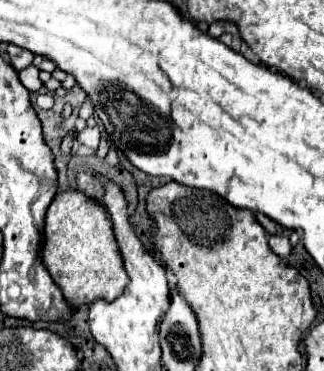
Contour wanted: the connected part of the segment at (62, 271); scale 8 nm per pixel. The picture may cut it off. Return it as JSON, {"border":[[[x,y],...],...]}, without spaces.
{"border":[[[77,190],[55,194],[51,206],[47,208],[41,262],[73,308],[91,304],[97,298],[115,300],[127,284],[109,214],[97,200],[87,198]]]}

